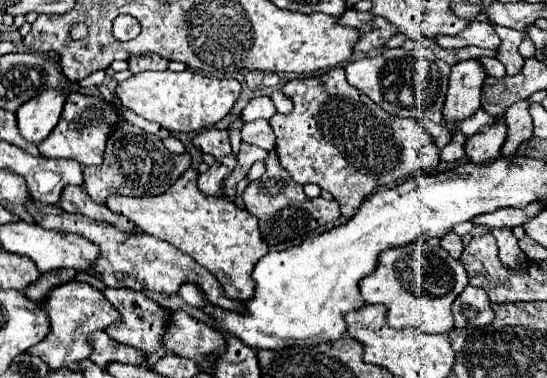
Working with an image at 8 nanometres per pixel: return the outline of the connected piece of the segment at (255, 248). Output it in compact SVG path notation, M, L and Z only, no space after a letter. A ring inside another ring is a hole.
M187 169L171 189L155 197L111 195L107 199L107 207L113 213L125 215L143 233L155 235L157 239L163 239L179 251L191 255L199 265L217 277L229 299L249 301L251 295L255 295L251 273L255 263L267 255L267 243L261 237L255 215L235 207L225 197L203 195L197 189L197 175L197 169Z

